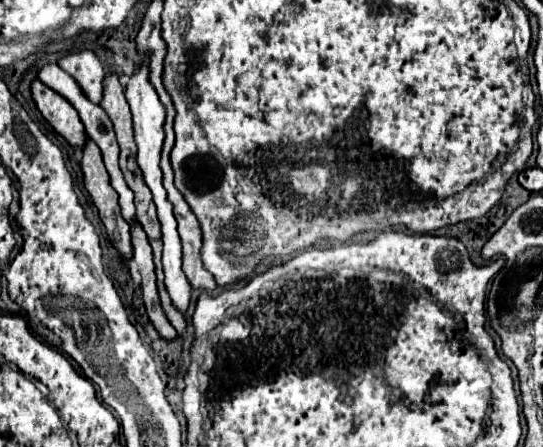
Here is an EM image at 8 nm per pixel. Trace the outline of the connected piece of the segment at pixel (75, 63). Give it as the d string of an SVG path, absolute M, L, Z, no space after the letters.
M77 50L59 58L59 66L69 72L79 86L83 86L85 96L93 102L101 102L103 94L103 76L105 70L93 50Z

